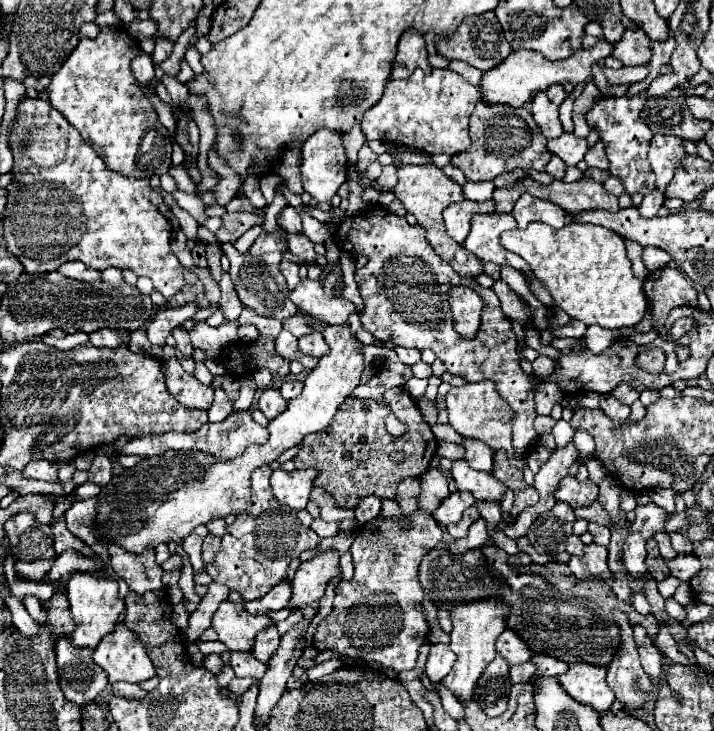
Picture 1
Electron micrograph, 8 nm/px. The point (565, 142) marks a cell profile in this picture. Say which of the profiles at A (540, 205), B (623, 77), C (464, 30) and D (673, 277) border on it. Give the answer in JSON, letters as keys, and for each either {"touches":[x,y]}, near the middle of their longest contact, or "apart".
{"A":"apart","B":"apart","C":"apart","D":"apart"}

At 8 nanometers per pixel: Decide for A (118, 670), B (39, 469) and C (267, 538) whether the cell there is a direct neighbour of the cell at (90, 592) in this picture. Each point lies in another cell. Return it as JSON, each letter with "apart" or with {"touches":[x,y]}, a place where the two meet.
{"A":{"touches":[107,635]},"B":"apart","C":"apart"}

